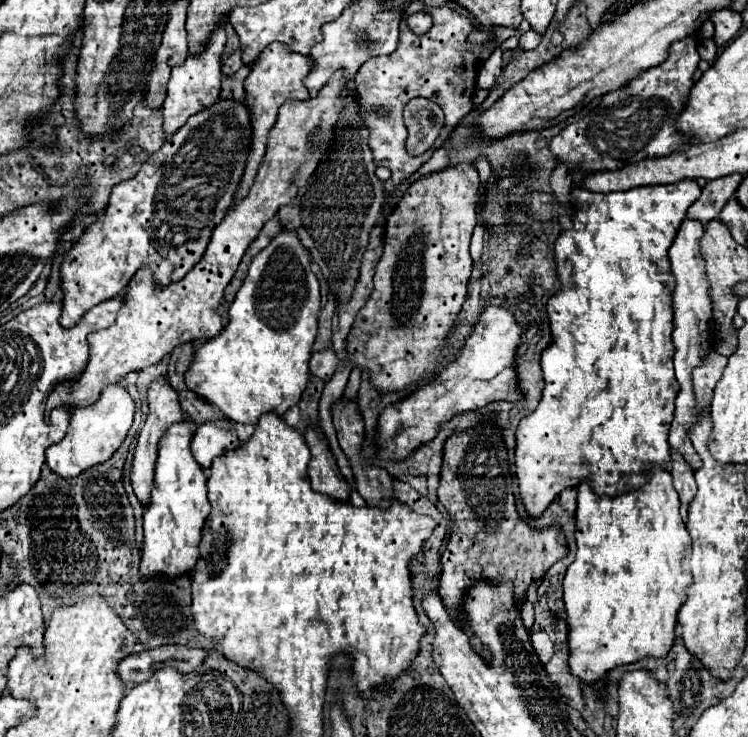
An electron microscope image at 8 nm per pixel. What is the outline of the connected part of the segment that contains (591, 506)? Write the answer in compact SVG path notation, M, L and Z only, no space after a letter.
M661 466L645 474L647 482L635 492L623 496L605 498L591 490L589 480L583 480L577 488L577 556L569 564L563 580L563 602L569 622L569 666L581 682L593 684L603 680L607 670L631 664L645 656L665 656L675 640L677 610L685 600L685 590L691 582L681 562L685 550L691 546L689 532L679 514L679 496L673 488L673 476Z

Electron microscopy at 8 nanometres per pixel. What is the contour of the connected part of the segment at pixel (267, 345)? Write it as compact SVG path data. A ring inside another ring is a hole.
M283 228L271 238L269 246L251 260L247 278L229 308L229 324L219 336L201 340L195 346L195 358L185 372L185 384L233 422L257 424L259 416L271 410L285 414L285 410L299 400L309 378L307 362L317 336L319 300L319 280L311 270L311 254L299 242L295 230Z

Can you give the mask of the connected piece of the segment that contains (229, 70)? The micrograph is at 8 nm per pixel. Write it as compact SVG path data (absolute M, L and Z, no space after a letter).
M237 48L227 60L225 60L225 64L223 64L223 74L233 74L233 72L237 72L241 66L243 66L243 62L241 62L241 48Z

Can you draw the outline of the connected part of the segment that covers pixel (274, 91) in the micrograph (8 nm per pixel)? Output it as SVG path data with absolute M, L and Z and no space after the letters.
M283 44L267 46L267 50L263 50L259 54L259 58L253 62L253 70L245 80L245 92L247 92L245 102L251 110L251 124L253 124L255 134L253 134L253 148L251 148L251 154L247 158L247 170L243 174L243 182L239 184L235 200L243 198L247 194L247 190L251 186L251 180L257 174L257 168L259 168L259 164L263 160L263 154L265 154L265 144L267 144L269 130L273 128L273 124L277 120L279 106L289 98L295 98L295 100L307 100L309 98L309 90L303 86L303 80L313 70L313 66L315 66L313 58L303 56L303 54L295 54L293 50L287 50L287 46L283 46Z

